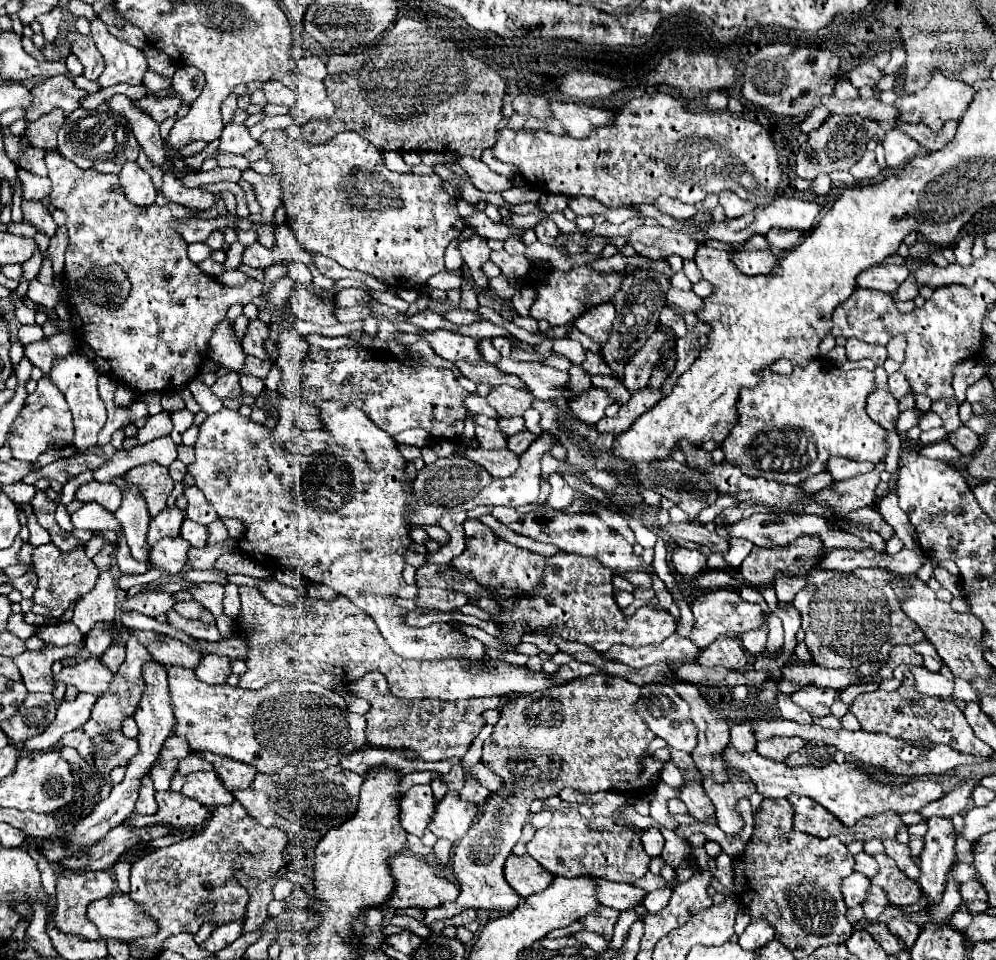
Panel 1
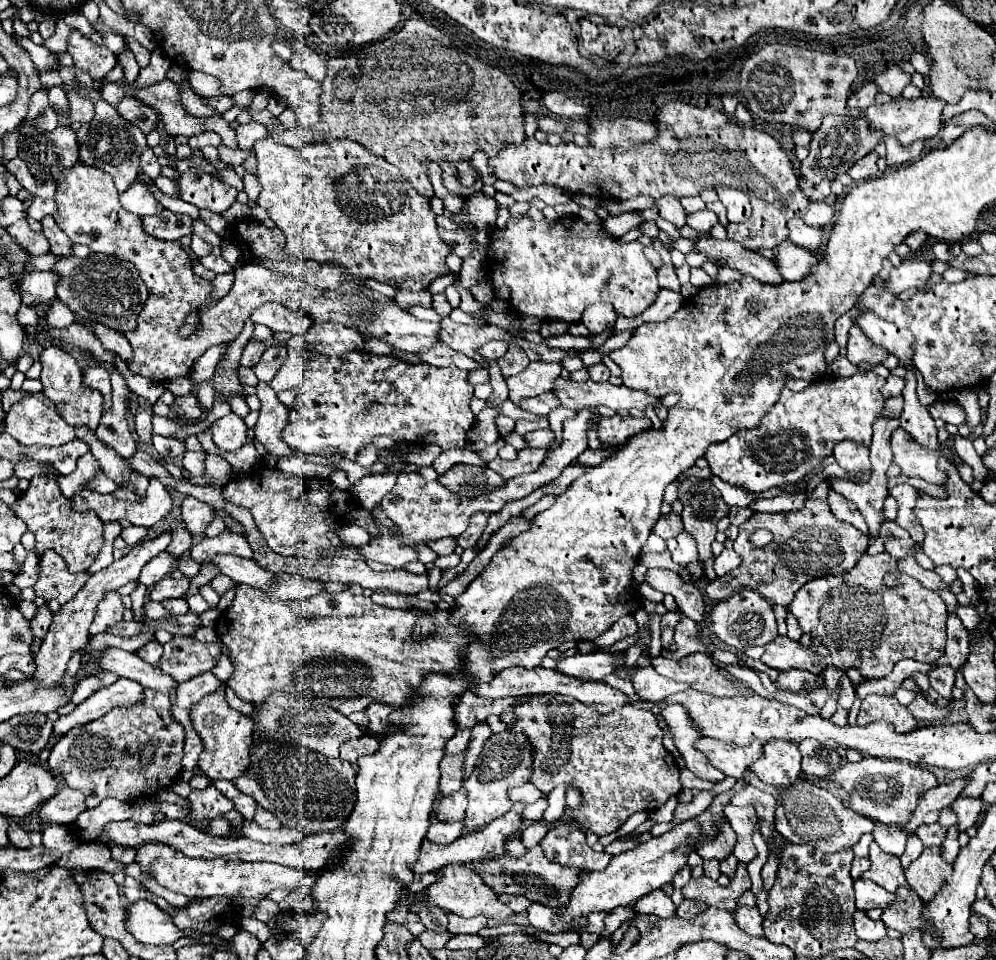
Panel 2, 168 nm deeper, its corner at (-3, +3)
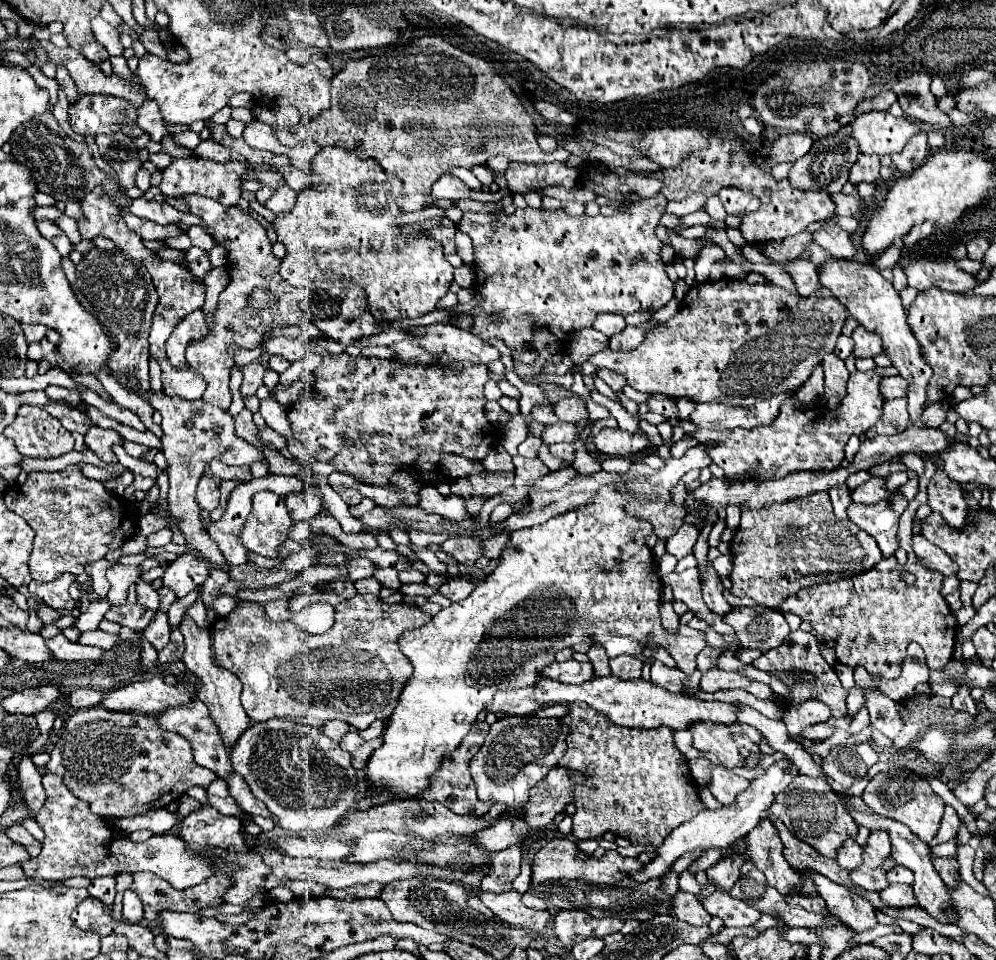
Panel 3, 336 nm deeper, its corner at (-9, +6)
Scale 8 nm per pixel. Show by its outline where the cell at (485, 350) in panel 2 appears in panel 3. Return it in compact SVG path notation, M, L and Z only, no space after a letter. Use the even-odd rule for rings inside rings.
M435 323L427 327L411 327L419 339L417 343L427 351L435 353L439 361L473 361L489 365L495 359L501 359L501 353L485 343L471 331L463 331L459 327L451 327L445 323Z

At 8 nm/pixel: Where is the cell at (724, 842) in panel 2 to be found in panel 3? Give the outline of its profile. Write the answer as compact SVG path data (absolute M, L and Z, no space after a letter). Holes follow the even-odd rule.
M729 853L707 869L707 877L713 879L723 891L727 891L739 879L739 869L745 861L747 857L743 853Z

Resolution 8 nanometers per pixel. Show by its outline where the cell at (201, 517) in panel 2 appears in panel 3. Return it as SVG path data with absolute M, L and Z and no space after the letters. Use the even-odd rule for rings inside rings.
M203 475L197 485L197 501L203 511L211 513L219 505L219 485L213 477Z

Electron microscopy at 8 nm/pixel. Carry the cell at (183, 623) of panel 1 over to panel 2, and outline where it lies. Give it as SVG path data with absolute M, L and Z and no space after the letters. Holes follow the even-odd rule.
M151 600L145 602L145 616L147 616L147 618L163 620L165 614L167 614L167 612L165 612L165 608L161 606L161 602L151 602Z

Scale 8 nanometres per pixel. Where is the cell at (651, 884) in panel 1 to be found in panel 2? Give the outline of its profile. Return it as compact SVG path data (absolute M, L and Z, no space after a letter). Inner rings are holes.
M737 866L737 872L727 888L719 886L707 876L701 876L701 878L691 878L691 882L683 888L683 896L697 898L721 910L733 910L737 908L739 896L749 888L751 888L751 878L747 872L747 866Z

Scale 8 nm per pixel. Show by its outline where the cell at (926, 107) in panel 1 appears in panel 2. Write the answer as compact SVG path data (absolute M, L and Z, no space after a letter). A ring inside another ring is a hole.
M921 96L917 100L891 100L887 104L871 104L865 110L865 118L869 122L869 128L875 132L883 132L885 136L895 136L899 144L911 144L915 140L927 140L927 138L935 138L941 130L941 110L943 110L945 102L935 98L935 96Z

